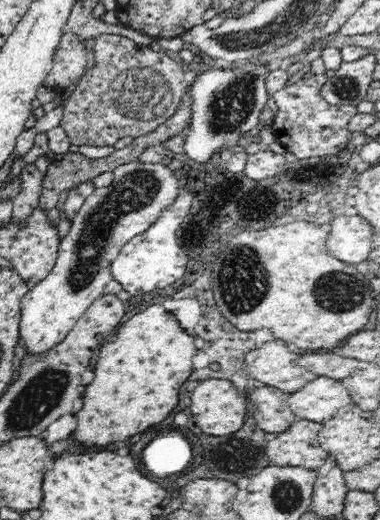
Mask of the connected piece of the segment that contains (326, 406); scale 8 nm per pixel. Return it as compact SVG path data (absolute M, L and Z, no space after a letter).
M316 377L306 386L289 395L288 405L296 420L323 424L333 414L351 403L348 391L340 381Z

